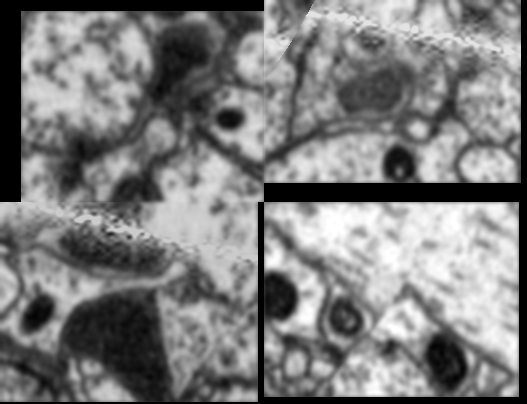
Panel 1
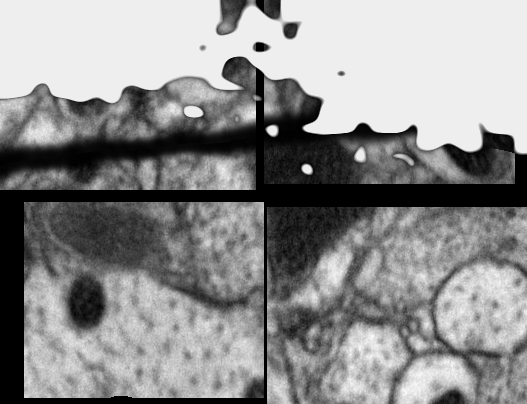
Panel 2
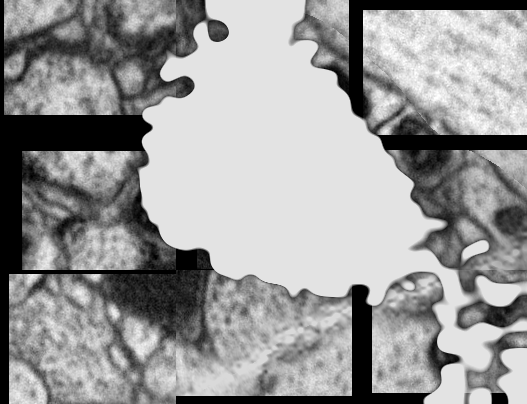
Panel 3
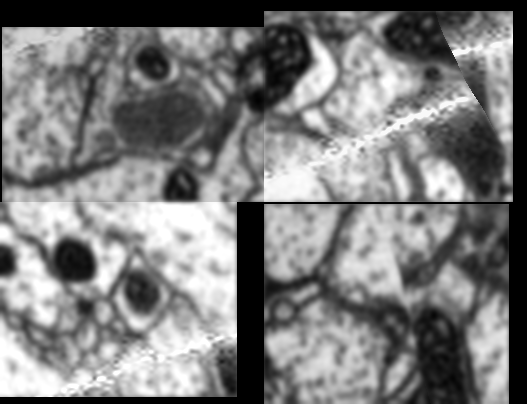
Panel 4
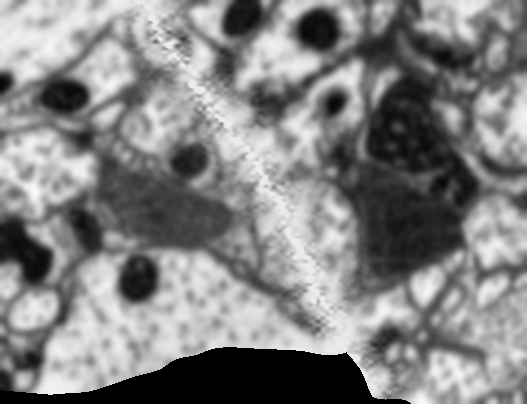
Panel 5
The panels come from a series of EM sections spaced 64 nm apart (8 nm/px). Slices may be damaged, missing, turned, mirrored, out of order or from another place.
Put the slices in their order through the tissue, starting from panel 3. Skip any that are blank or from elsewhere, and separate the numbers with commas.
3, 5, 2, 4, 1

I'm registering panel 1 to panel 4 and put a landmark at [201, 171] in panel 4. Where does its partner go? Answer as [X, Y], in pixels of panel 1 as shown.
[416, 138]

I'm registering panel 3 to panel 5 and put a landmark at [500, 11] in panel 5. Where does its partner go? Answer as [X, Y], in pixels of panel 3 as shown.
[99, 0]

